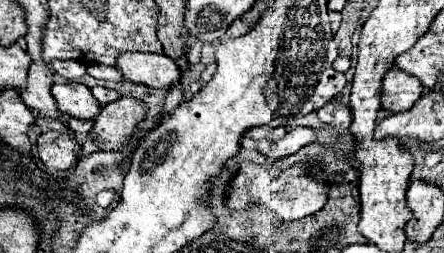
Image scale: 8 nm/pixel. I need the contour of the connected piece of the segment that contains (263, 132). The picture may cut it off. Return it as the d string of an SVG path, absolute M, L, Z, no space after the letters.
M257 127L257 129L251 129L247 133L247 137L259 141L259 139L279 139L285 135L285 129L279 127L279 129L271 129L271 127Z

